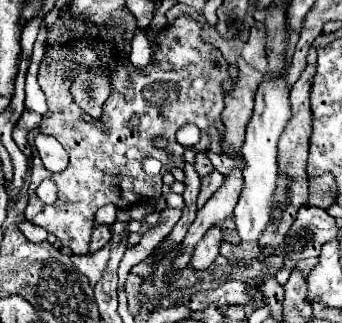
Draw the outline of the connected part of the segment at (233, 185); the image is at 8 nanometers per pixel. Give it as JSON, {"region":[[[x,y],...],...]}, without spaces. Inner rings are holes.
{"region":[[[238,162],[238,168],[226,174],[224,186],[198,210],[196,220],[192,222],[192,226],[188,228],[186,238],[182,240],[180,256],[174,260],[174,266],[176,266],[176,268],[188,266],[190,256],[184,256],[186,248],[196,246],[196,242],[202,238],[202,234],[204,234],[210,226],[214,226],[216,222],[220,222],[220,220],[224,220],[226,216],[230,216],[230,212],[234,212],[234,206],[236,206],[236,202],[238,202],[238,194],[240,194],[240,190],[242,190],[242,186],[244,186],[244,180],[242,180],[242,164]]]}

